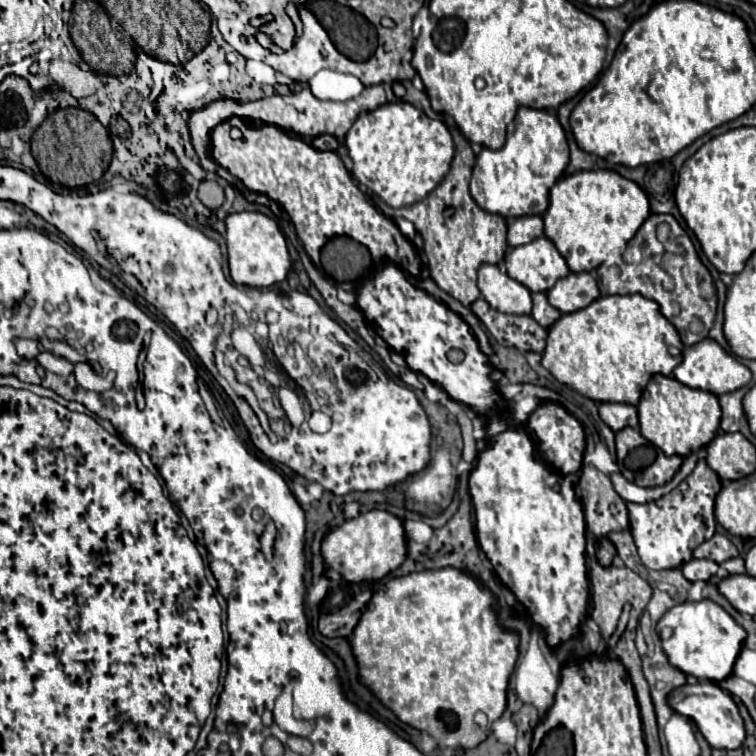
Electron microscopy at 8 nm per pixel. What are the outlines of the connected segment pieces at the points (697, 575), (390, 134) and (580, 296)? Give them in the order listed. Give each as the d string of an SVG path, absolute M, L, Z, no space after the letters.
M691 559L681 567L685 579L689 581L709 581L717 573L719 565L711 559Z
M397 101L361 113L345 137L355 179L391 207L407 207L431 193L449 173L455 147L443 121L429 119L411 103Z
M569 273L567 277L559 279L553 285L553 299L551 291L547 291L549 303L559 309L561 313L573 313L599 297L597 281L589 273Z

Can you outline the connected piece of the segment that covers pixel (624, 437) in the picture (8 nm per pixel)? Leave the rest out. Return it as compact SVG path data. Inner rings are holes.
M627 427L617 431L617 465L625 479L639 487L657 487L673 479L683 463L683 457L673 455L659 459L661 451L651 445L637 429Z

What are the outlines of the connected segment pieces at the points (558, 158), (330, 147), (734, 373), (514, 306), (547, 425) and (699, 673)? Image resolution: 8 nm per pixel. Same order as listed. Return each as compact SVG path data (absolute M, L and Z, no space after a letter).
M519 107L515 131L507 137L507 143L497 151L485 147L477 155L471 177L471 197L481 209L501 217L543 215L549 205L549 189L563 175L567 163L569 147L557 115L545 109Z
M329 135L315 137L315 139L311 141L311 145L313 145L315 149L319 149L319 151L337 151L337 147L339 147L337 139L335 139L335 137L329 137Z
M705 337L703 341L695 343L693 347L687 347L687 351L683 353L683 361L673 371L673 377L687 387L721 395L721 393L729 393L729 391L735 391L735 389L747 385L751 381L751 371L739 359L729 355L717 341Z
M483 263L477 271L479 291L483 299L501 313L529 315L531 313L531 291L519 281L511 279L497 265Z
M541 403L527 419L525 423L527 431L535 435L537 447L539 447L539 455L553 465L553 469L557 469L563 475L569 473L577 473L581 469L581 461L583 461L583 451L585 451L585 431L581 427L581 423L567 411L563 409L559 403Z
M703 599L699 603L685 601L669 609L657 627L673 627L673 635L663 641L663 649L669 657L669 663L681 669L687 675L697 679L709 679L721 683L733 673L733 665L743 649L747 631L715 601Z

